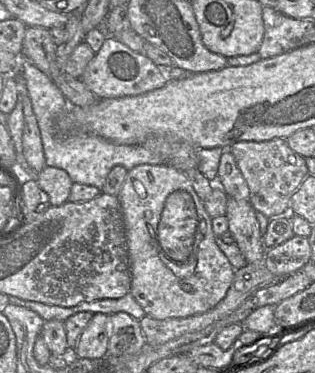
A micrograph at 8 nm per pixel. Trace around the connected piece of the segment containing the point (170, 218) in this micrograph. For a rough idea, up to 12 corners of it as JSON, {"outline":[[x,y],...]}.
{"outline":[[128,170],[117,198],[146,315],[215,307],[234,268],[185,173]]}

